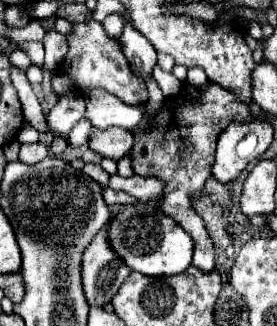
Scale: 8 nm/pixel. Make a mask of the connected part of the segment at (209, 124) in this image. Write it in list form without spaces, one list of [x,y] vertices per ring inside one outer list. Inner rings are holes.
[[[210,84],[204,90],[194,90],[194,88],[184,86],[180,96],[190,98],[186,108],[172,108],[170,104],[166,104],[154,120],[148,120],[144,116],[140,126],[132,130],[136,134],[134,148],[130,150],[132,166],[134,166],[134,172],[140,176],[158,176],[166,182],[162,210],[170,218],[174,218],[194,238],[196,248],[194,248],[192,266],[200,268],[202,272],[212,272],[214,270],[214,246],[204,228],[202,218],[190,206],[190,196],[198,194],[206,178],[212,176],[210,166],[214,160],[214,146],[216,146],[216,138],[220,130],[230,120],[246,120],[250,116],[250,106],[240,104],[236,96],[232,96],[228,90],[220,88],[218,84]],[[168,126],[180,126],[180,128],[170,128],[170,134],[168,134]]]

